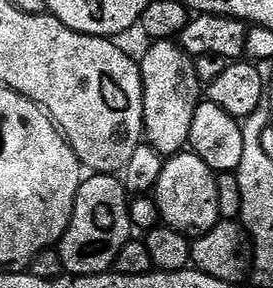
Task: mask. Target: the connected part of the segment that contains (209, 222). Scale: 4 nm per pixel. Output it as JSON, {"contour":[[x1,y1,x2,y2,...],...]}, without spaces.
{"contour":[[193,152,174,154,163,163,163,171,153,191,162,225,172,226,188,236,209,232,221,221,217,208,217,174]]}

